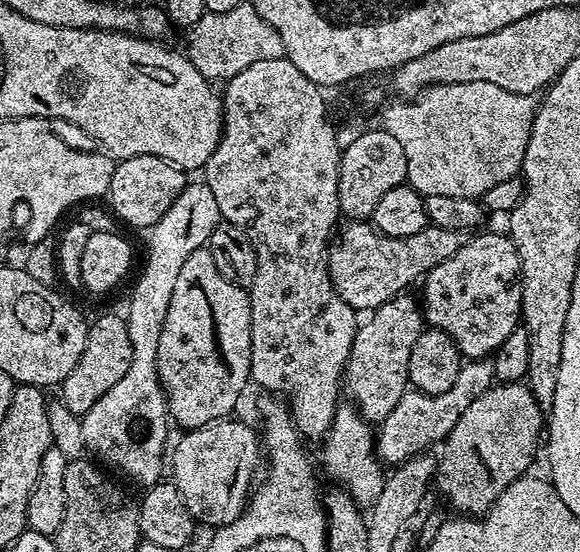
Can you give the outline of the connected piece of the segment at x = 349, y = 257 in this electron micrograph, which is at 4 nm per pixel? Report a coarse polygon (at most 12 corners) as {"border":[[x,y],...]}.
{"border":[[349,219],[328,254],[358,311],[402,296],[467,237],[430,224],[388,237]]}

